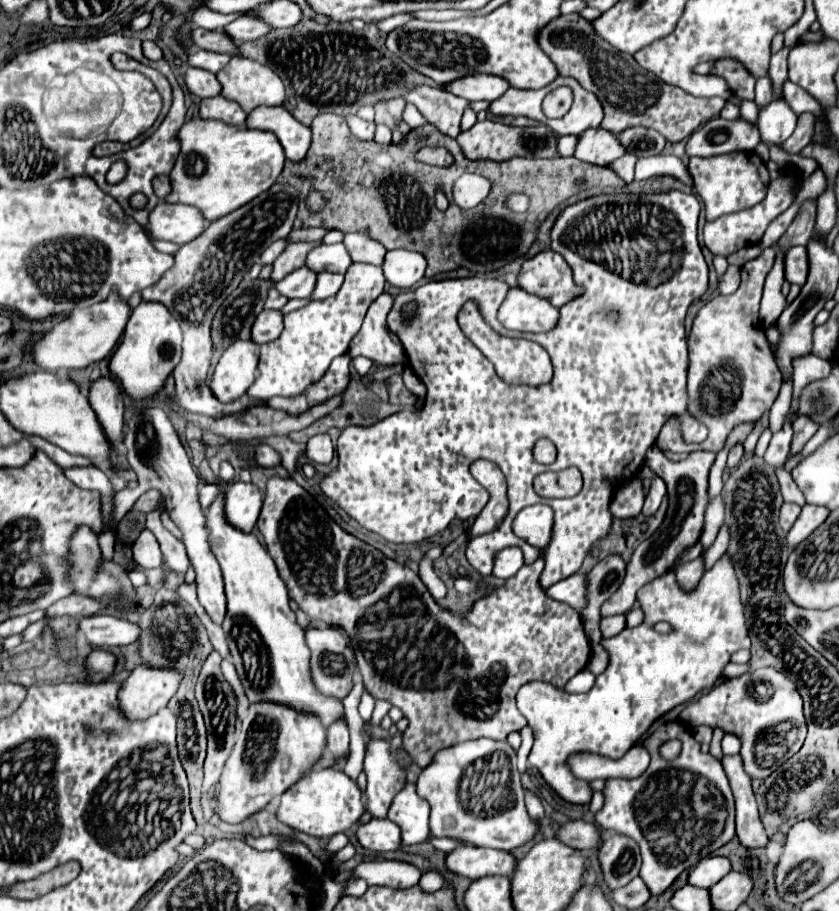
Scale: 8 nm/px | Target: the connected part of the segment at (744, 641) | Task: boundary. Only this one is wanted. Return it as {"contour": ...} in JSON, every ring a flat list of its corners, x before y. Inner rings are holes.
{"contour":[[722,554,722,558,704,572,700,584,686,592,674,578,674,572,666,572,664,576,652,580,638,592,640,608,644,610,644,622,636,628,624,628,618,636,602,640,602,646,610,654,610,664,606,672,596,678,596,684,586,694,568,694,546,682,528,682,520,688,516,700,518,710,526,716,528,726,534,730,534,746,528,756,530,766,534,766,546,784,566,802,570,804,590,804,592,788,588,780,580,780,568,768,568,756,578,752,592,752,608,758,621,758,650,730,650,726,676,708,678,704,690,702,704,688,712,688,724,666,730,662,730,656,740,648,750,648,748,626,744,620,744,606,740,604,740,586,736,580,736,570,732,564,732,556],[656,622,668,622,672,626,670,634,654,632]]}

